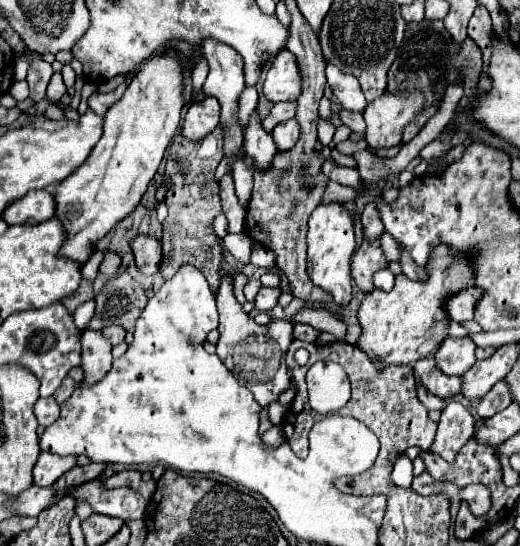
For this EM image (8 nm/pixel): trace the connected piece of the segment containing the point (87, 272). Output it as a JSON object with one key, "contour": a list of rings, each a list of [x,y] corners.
{"contour":[[[97,250],[88,260],[88,262],[81,269],[82,276],[88,282],[94,283],[95,278],[98,274],[99,267],[103,261],[104,253]]]}

